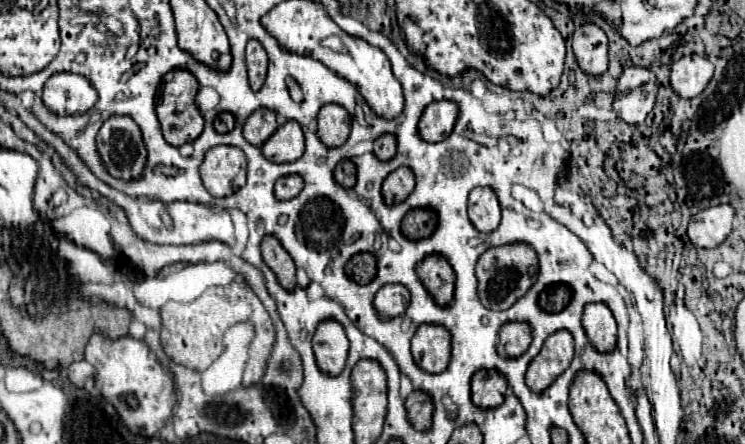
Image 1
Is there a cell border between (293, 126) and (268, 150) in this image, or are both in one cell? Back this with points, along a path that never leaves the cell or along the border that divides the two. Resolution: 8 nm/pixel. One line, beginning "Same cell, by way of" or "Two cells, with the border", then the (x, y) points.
Same cell, by way of (281, 137)

